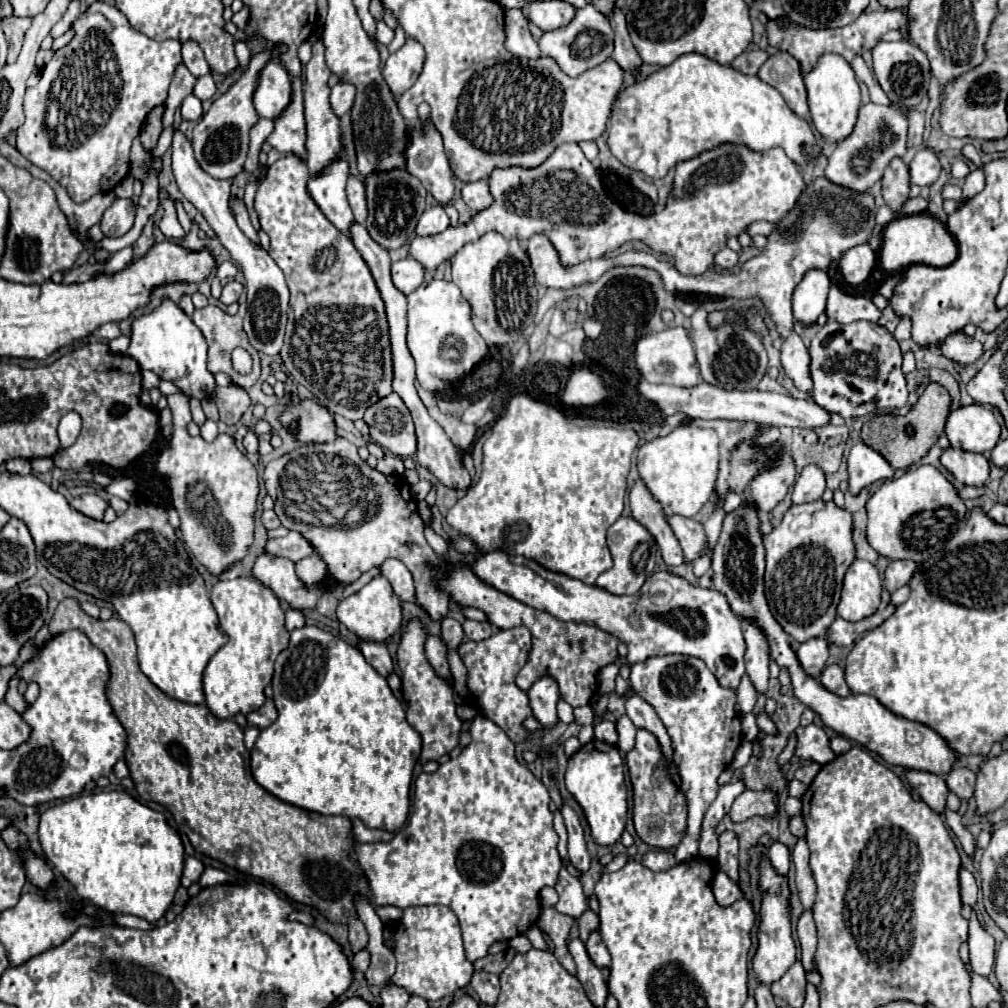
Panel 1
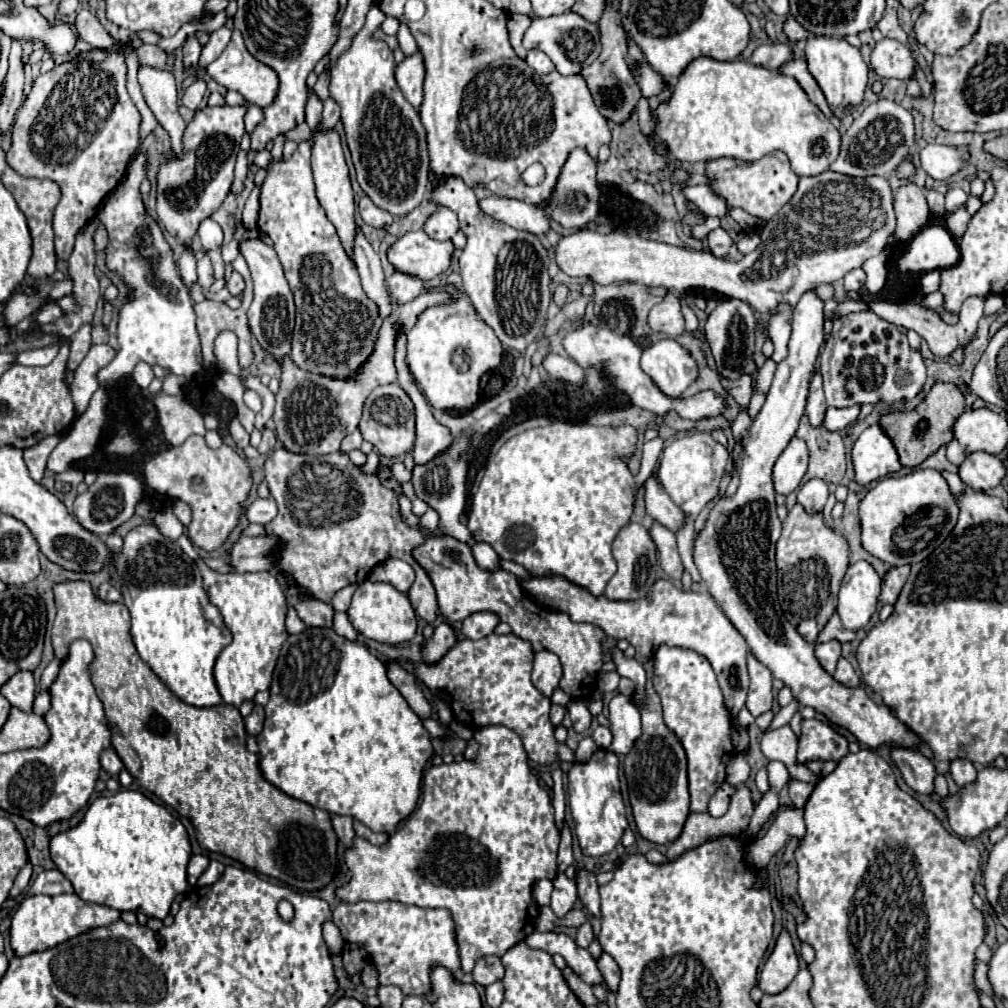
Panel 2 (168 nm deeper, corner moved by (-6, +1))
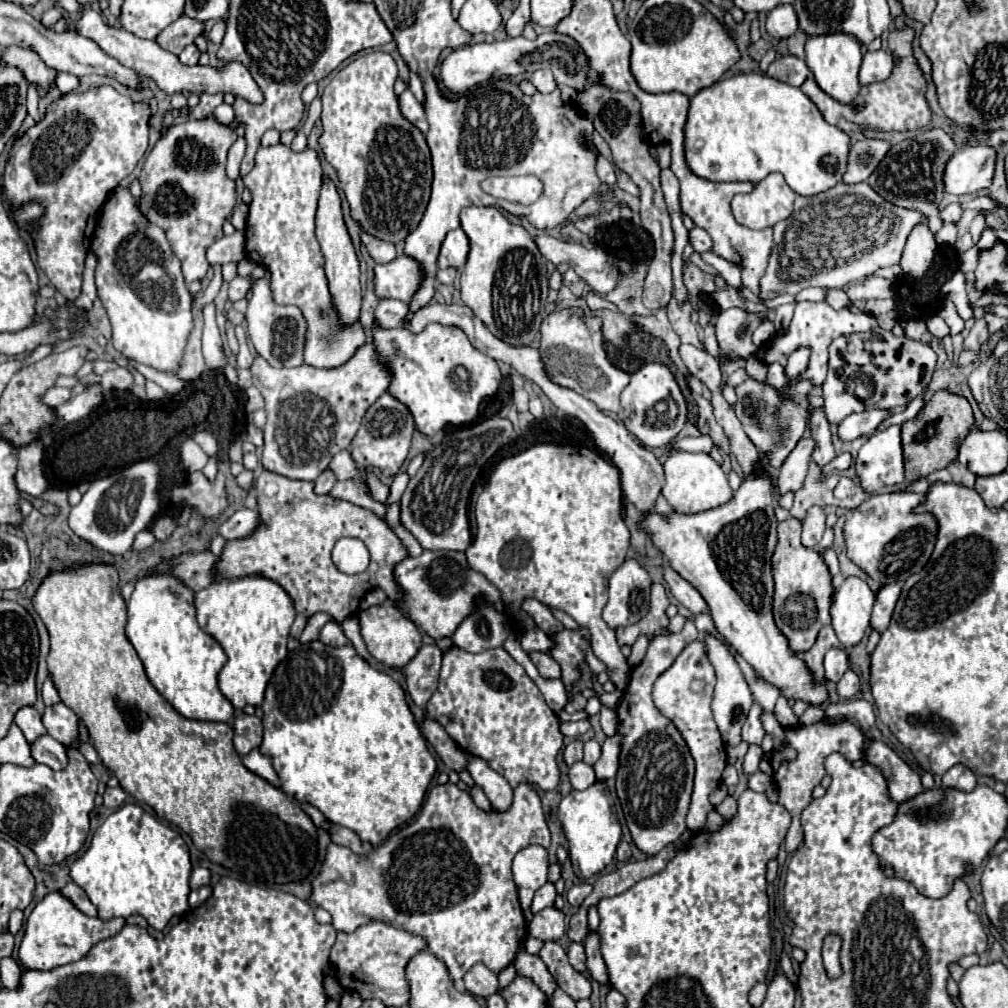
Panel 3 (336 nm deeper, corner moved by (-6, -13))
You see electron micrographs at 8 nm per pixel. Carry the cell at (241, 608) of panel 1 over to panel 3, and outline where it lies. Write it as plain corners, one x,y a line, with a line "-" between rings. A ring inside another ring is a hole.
263,575
221,579
195,593
195,609
199,627
215,637
229,657
219,673
221,693
235,709
261,705
269,677
287,655
287,637
295,619
289,593
277,581

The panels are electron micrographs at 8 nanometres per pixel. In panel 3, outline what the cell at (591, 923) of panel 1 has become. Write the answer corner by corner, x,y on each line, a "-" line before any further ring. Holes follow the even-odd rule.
571,943
569,951
567,951
567,957
569,957
569,963
573,965
573,969
585,973
585,949
583,949
583,943

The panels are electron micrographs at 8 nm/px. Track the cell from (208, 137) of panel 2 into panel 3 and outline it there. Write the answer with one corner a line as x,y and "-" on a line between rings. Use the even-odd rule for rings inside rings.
213,117
171,125
153,145
139,175
143,189
139,209
147,221
167,233
169,245
183,265
187,283
205,279
211,267
205,253
213,241
223,237
221,225
233,213
237,201
235,181
225,173
227,149
235,139
237,133

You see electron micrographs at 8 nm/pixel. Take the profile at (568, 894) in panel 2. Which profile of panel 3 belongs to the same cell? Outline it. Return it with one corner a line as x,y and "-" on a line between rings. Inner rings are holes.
549,907
549,909
535,913
529,925
529,937
541,939
541,941
559,941
563,935
565,935
563,911

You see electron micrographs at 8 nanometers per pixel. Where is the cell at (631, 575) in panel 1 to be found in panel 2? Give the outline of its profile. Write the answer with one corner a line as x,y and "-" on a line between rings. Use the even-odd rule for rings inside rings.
639,523
625,525
615,541
613,541
613,557
617,561
617,573
611,577
611,581
605,587
605,595
615,601
633,601
647,595
651,585
657,581
657,547
649,535
649,531

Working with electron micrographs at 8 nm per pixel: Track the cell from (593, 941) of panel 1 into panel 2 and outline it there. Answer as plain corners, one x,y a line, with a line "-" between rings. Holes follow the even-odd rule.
603,951
603,953
601,953
601,957
597,959
597,967
599,967
599,971
603,973
605,983
609,985
609,989
611,989
611,991
617,991
621,973
619,973
619,965
613,961
613,957
609,957
609,953
605,953
605,951

